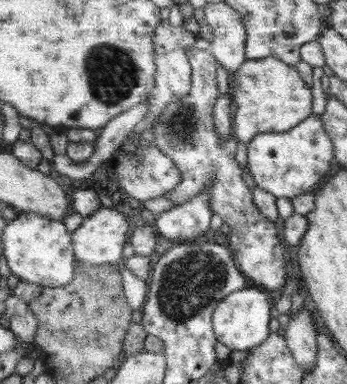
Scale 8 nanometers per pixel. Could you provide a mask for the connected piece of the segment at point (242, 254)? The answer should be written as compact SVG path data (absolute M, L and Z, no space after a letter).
M191 46L189 49L189 60L192 65L192 88L182 99L167 106L165 113L156 121L153 128L153 143L173 159L177 169L182 172L181 183L165 195L174 202L174 206L180 206L199 195L199 192L207 190L210 193L211 209L218 214L231 229L229 249L235 253L235 261L239 264L243 273L247 274L253 281L254 286L268 288L275 294L279 292L279 287L285 283L285 269L283 269L283 247L277 239L277 229L275 223L269 221L261 210L257 207L253 199L252 190L243 181L243 167L235 161L235 151L237 143L235 139L227 141L218 133L214 120L214 109L220 98L219 87L217 87L217 69L219 69L218 58L209 49L201 50Z

